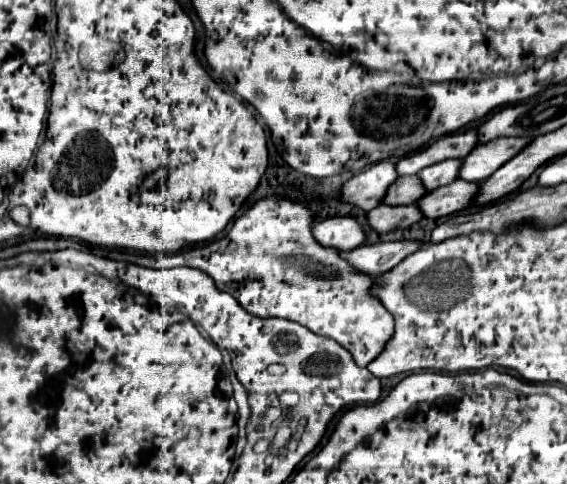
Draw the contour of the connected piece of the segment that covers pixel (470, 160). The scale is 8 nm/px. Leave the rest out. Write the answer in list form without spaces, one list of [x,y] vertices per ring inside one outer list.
[[[492,139],[492,143],[482,143],[464,157],[464,165],[460,169],[460,179],[482,183],[496,169],[500,169],[506,161],[510,161],[518,151],[522,151],[532,139]]]

